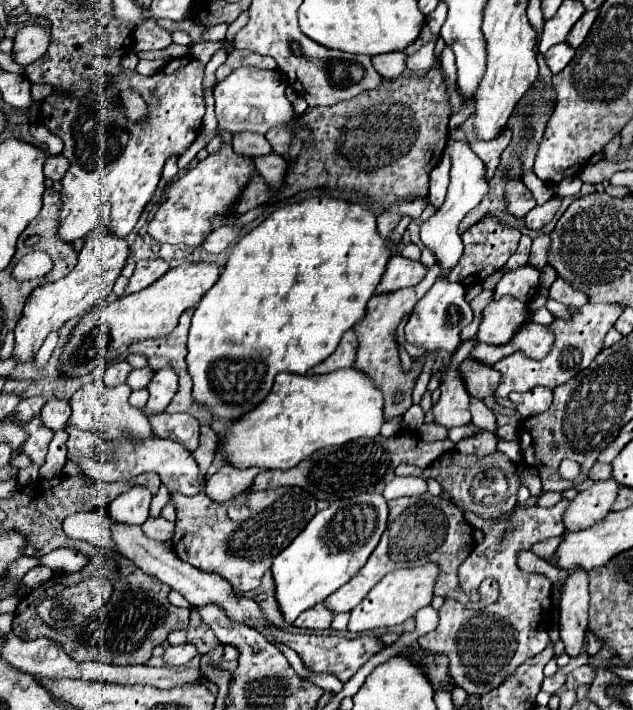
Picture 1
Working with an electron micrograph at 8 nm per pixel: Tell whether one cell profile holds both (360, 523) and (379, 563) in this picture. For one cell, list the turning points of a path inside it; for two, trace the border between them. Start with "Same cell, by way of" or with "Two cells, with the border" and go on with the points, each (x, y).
Two cells, with the border (355, 576), (365, 566), (365, 563), (370, 559), (371, 553), (379, 544), (383, 533), (386, 531), (388, 518)

